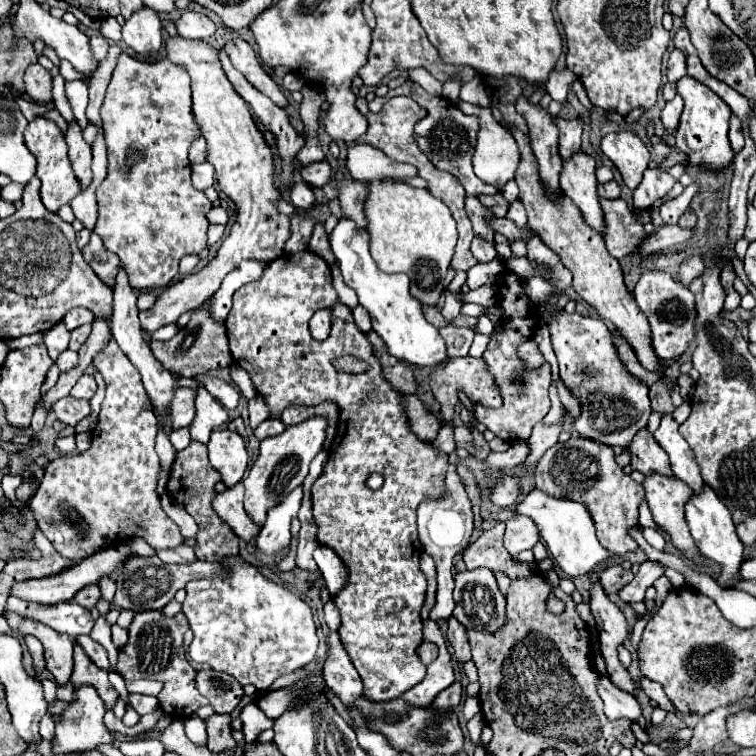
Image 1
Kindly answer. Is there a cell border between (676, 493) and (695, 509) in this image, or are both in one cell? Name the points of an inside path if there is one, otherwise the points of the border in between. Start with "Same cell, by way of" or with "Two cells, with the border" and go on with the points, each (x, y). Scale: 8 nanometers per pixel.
Two cells, with the border (692, 492), (690, 499), (686, 502), (684, 514), (686, 524), (690, 529), (690, 536), (693, 537), (694, 546), (698, 549), (701, 559)

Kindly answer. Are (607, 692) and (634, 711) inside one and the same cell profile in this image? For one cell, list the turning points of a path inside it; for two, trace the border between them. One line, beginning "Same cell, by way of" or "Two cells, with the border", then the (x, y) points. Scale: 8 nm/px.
Same cell, by way of (619, 706)

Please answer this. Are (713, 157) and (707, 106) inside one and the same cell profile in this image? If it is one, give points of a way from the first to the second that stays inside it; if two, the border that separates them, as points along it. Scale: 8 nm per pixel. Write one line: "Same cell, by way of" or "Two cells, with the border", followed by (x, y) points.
Same cell, by way of (721, 133), (697, 107)

